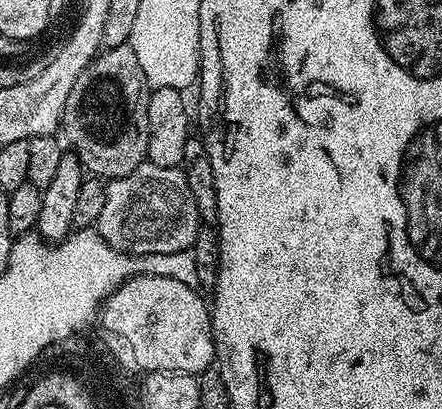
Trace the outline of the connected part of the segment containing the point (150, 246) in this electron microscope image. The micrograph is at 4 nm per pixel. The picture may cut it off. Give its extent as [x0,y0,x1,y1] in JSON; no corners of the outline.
[96,161,200,256]

